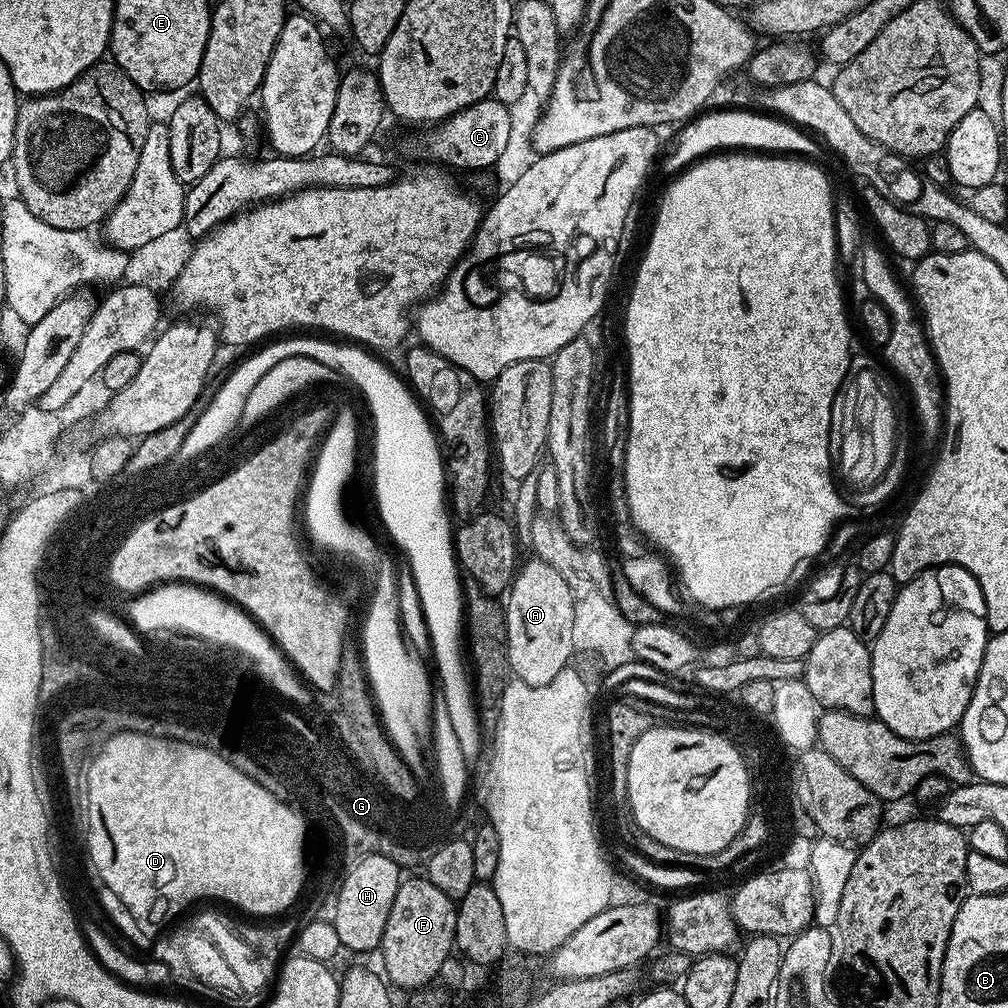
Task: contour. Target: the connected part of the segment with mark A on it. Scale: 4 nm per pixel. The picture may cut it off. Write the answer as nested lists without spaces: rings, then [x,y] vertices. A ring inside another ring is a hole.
[[[530,558],[519,567],[512,582],[508,600],[504,602],[506,664],[519,683],[537,688],[552,682],[575,655],[574,594],[567,578],[559,575],[549,562],[537,558]]]

